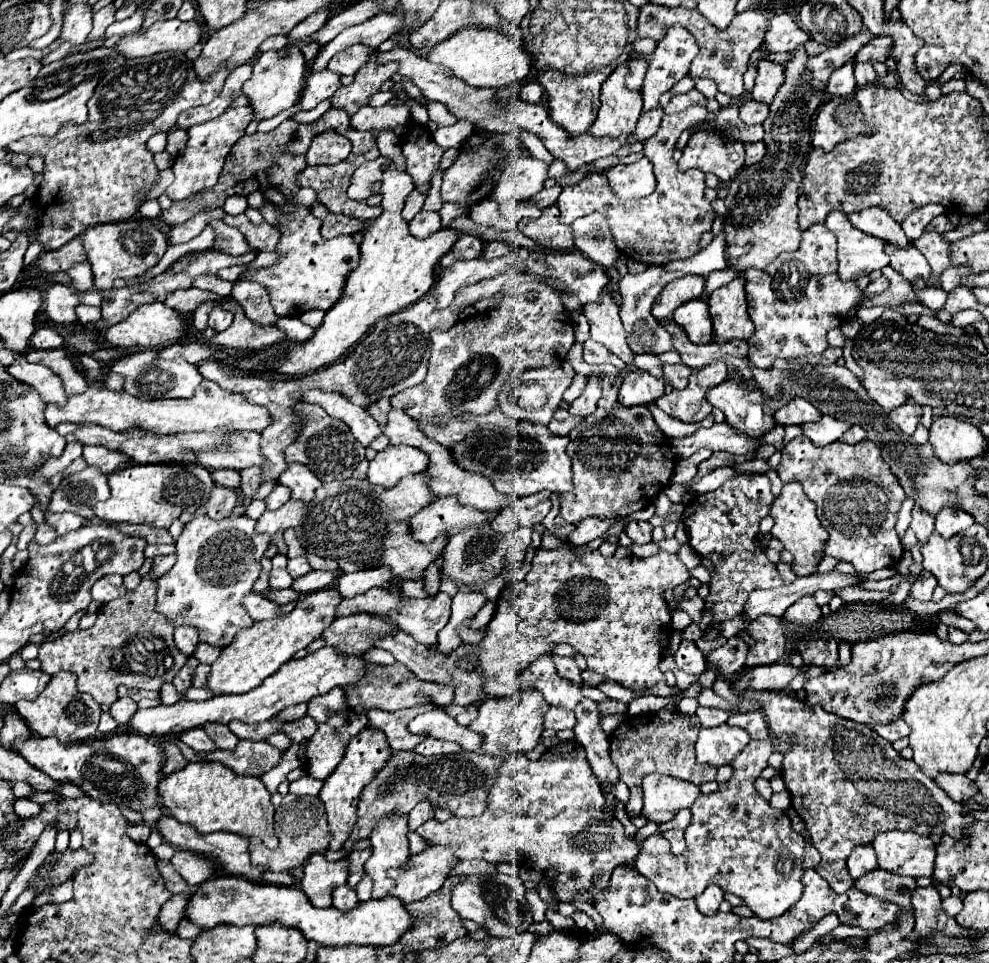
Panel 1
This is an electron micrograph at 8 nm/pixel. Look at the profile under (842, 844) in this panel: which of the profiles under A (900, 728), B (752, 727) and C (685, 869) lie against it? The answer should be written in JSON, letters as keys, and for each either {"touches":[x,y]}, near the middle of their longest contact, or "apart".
{"A":{"touches":[881,735]},"B":{"touches":[766,721]},"C":{"touches":[785,737]}}

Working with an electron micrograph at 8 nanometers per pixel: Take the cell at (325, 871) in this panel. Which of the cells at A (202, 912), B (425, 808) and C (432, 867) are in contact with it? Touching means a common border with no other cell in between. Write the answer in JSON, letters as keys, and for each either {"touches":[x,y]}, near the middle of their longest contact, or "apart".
{"A":{"touches":[309,899]},"B":"apart","C":"apart"}

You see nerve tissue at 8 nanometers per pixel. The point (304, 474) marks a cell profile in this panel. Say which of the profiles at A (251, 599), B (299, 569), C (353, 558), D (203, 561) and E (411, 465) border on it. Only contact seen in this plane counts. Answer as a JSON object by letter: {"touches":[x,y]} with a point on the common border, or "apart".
{"A":"apart","B":"apart","C":{"touches":[311,499]},"D":"apart","E":"apart"}

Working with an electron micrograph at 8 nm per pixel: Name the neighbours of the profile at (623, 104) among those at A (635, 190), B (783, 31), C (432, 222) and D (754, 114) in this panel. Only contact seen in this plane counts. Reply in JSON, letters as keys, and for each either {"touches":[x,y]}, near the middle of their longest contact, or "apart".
{"A":"apart","B":"apart","C":"apart","D":"apart"}

